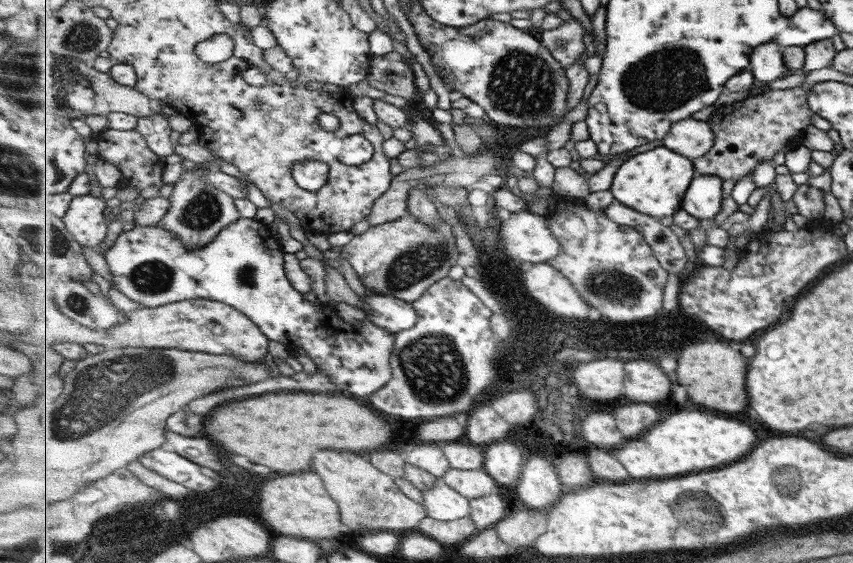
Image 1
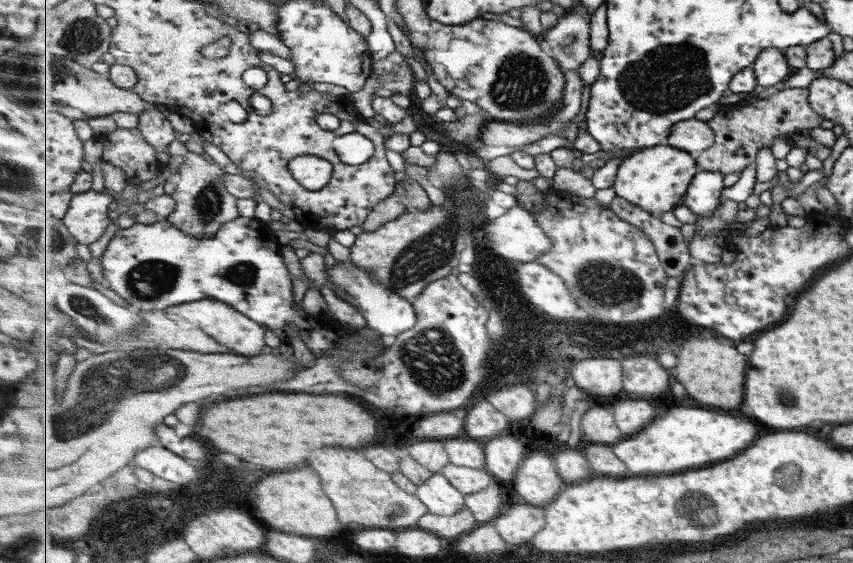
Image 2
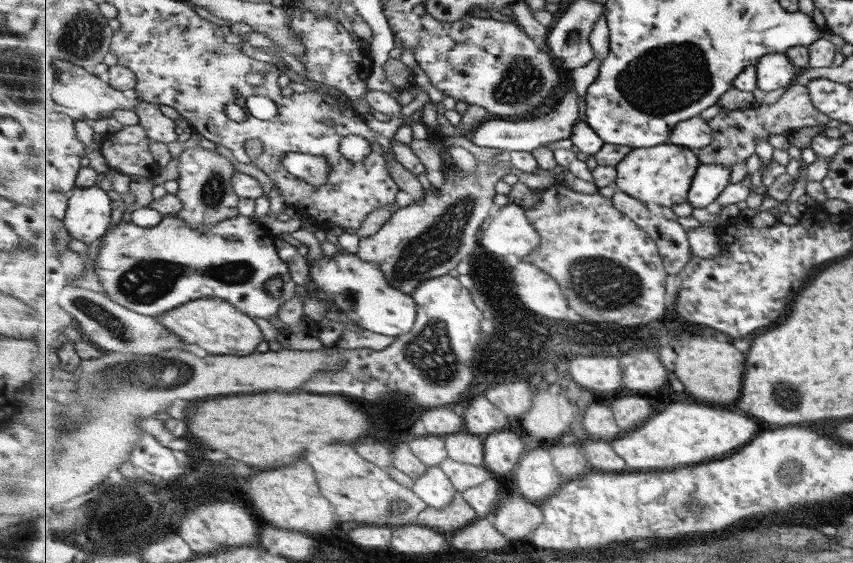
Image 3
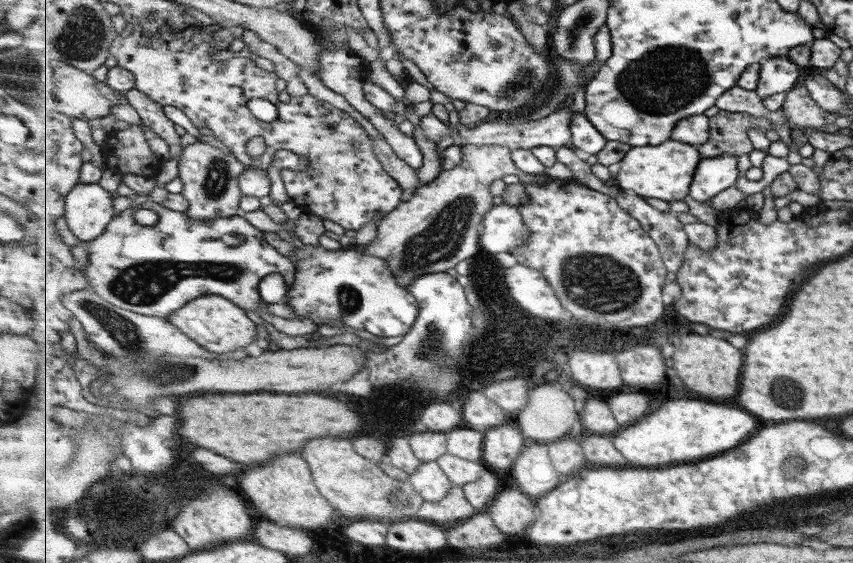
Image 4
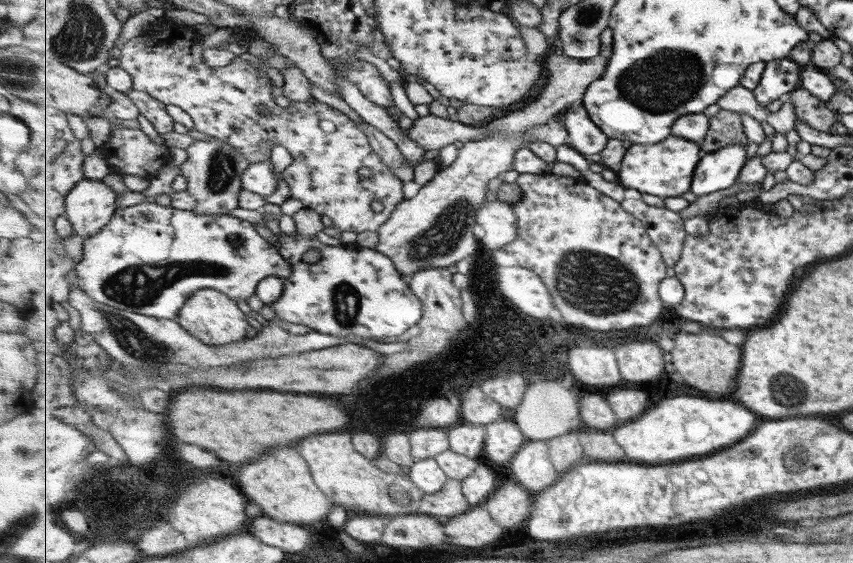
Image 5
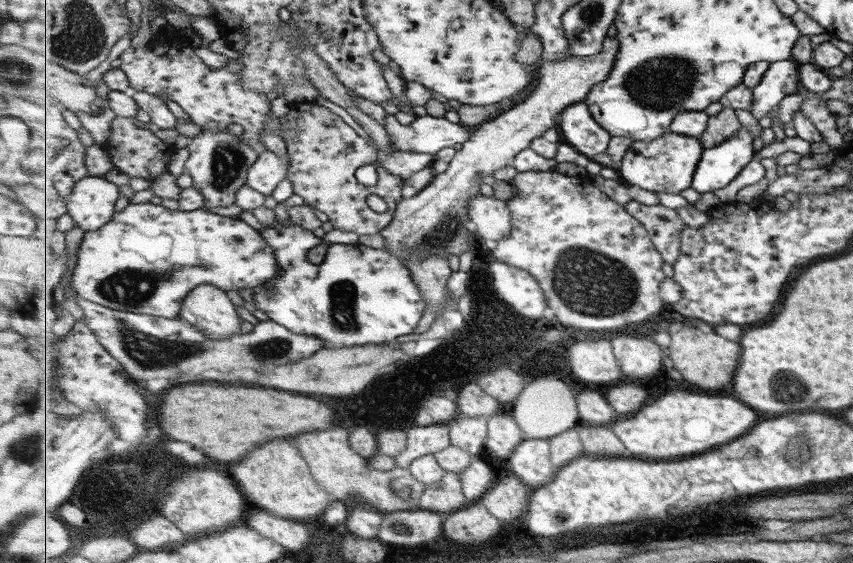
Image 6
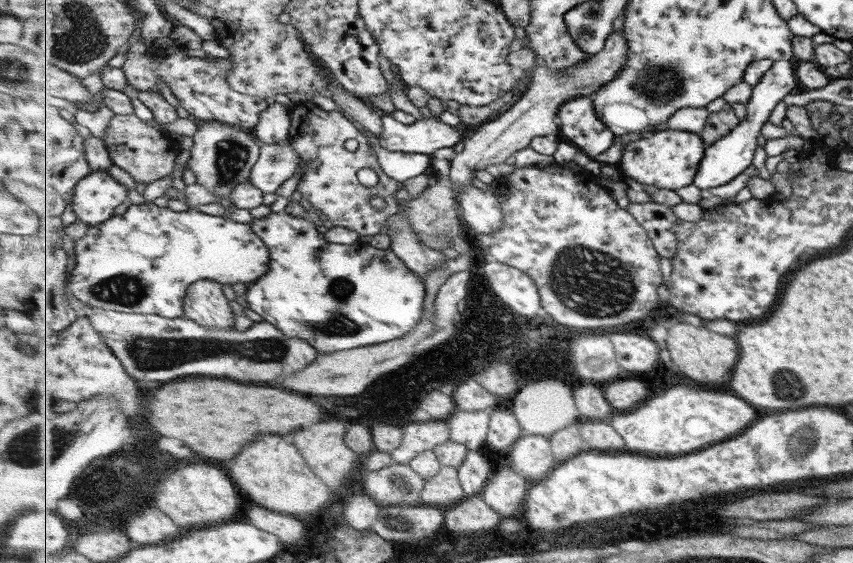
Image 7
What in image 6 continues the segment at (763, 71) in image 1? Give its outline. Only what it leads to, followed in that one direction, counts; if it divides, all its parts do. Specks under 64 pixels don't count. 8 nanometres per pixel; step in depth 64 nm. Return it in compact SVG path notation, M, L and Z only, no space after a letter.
M795 60L771 63L761 82L753 89L754 103L749 110L757 121L780 106L781 101L801 90L800 64Z

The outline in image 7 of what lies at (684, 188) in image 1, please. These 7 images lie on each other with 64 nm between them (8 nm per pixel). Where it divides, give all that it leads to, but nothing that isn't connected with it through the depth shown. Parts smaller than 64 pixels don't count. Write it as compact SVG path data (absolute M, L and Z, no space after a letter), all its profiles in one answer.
M668 128L627 144L619 163L624 174L638 183L676 191L694 183L702 160L706 158L706 147L699 133Z

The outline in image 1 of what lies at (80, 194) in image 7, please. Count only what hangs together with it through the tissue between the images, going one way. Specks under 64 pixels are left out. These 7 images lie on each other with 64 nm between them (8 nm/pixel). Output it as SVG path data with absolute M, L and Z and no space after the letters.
M90 193L74 197L63 218L69 235L73 235L84 247L95 249L99 246L107 236L108 202L110 201Z

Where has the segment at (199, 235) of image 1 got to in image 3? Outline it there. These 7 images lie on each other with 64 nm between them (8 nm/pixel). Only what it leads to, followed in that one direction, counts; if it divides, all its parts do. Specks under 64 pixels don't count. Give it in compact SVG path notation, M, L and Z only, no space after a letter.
M203 146L184 148L177 169L179 189L176 195L184 202L183 210L177 214L191 228L214 227L214 224L240 215L240 196L234 189L234 176L237 172L231 160Z

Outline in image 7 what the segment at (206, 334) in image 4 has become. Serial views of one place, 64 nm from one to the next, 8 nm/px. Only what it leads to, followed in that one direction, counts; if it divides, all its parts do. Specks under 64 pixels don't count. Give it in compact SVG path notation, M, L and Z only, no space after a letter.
M215 280L195 282L188 288L184 316L209 328L226 329L235 326L231 304L223 294L223 286Z

